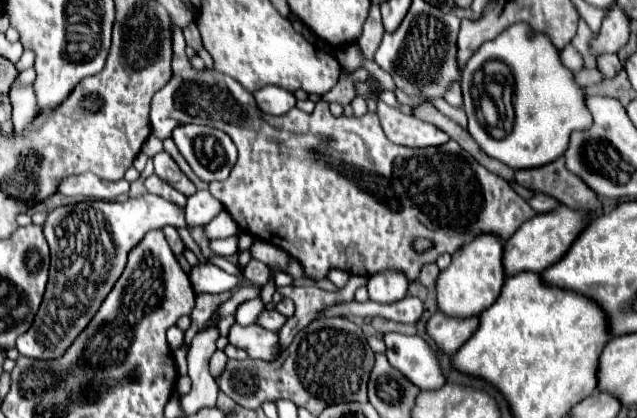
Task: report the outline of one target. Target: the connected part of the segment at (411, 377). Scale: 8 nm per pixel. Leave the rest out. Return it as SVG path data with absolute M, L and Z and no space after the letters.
M384 333L386 357L420 391L434 391L444 385L436 351L418 335Z

